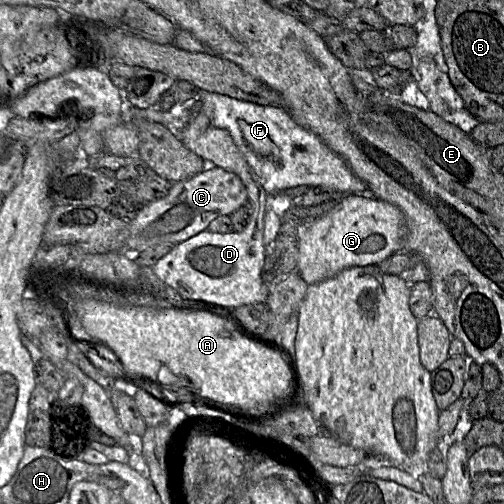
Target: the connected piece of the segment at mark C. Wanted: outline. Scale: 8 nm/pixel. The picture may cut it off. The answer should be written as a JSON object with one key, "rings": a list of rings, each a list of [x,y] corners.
{"rings":[[[217,166],[203,170],[186,180],[172,183],[165,197],[144,204],[129,221],[130,236],[125,250],[111,252],[139,253],[162,243],[178,244],[207,230],[211,221],[221,215],[230,215],[247,199],[247,190],[235,173]]]}

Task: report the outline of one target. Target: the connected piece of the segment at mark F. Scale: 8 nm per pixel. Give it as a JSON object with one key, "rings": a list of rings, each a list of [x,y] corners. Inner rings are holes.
{"rings":[[[200,90],[200,100],[202,101],[201,110],[209,117],[210,126],[229,132],[235,145],[243,154],[267,194],[281,193],[286,189],[299,185],[308,185],[311,187],[328,187],[341,194],[355,194],[365,198],[375,198],[367,185],[351,171],[347,163],[316,134],[299,125],[286,109],[263,106],[205,90]]]}

